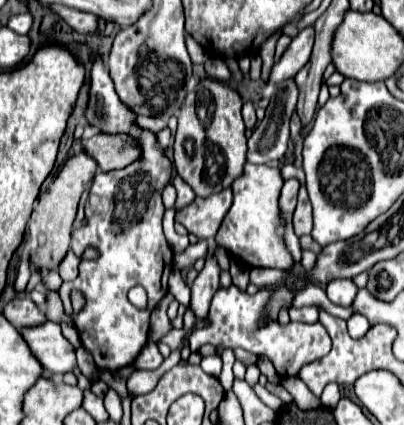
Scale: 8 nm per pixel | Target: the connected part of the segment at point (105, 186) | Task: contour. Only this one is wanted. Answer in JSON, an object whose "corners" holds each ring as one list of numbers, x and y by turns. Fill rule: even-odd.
{"corners":[[100,53,92,59,90,91,86,107,86,123,102,133,118,135,126,133,140,145,140,157,124,169,98,173,92,179,90,197,86,201,86,221,72,233,72,251,82,257,88,245,98,247,100,257,96,261,80,259,80,275,74,281,62,283,60,297,64,309,72,315,72,291,80,291,86,299,84,309,76,313,76,329,82,345,92,353,98,369,122,369,130,365,148,343,150,311,168,293,168,277,172,273,174,253,162,231,164,185,172,181,172,163,160,149,156,133,136,125,136,113,120,101,114,89,114,81,104,65],[134,285,142,285,148,293,148,309,140,311,128,301,128,291]]}

